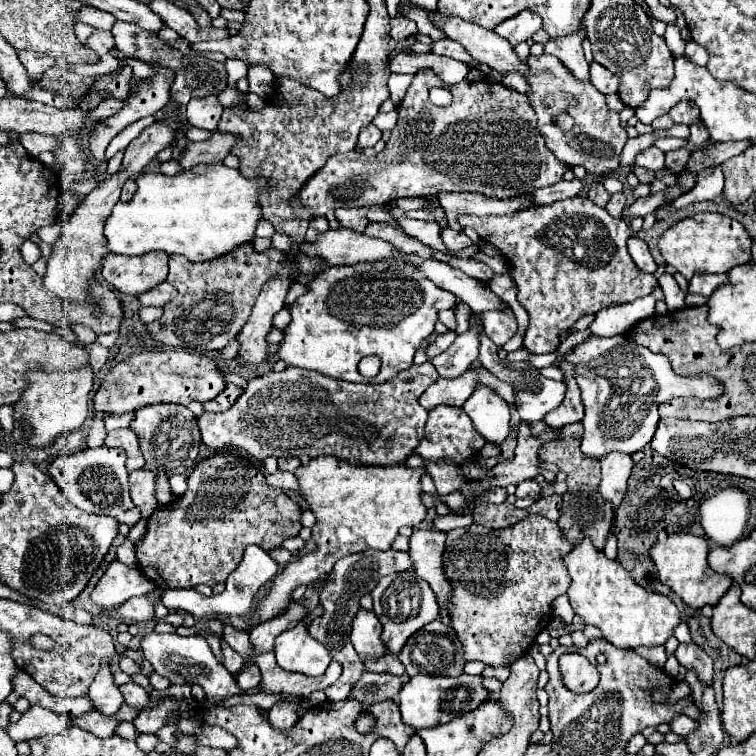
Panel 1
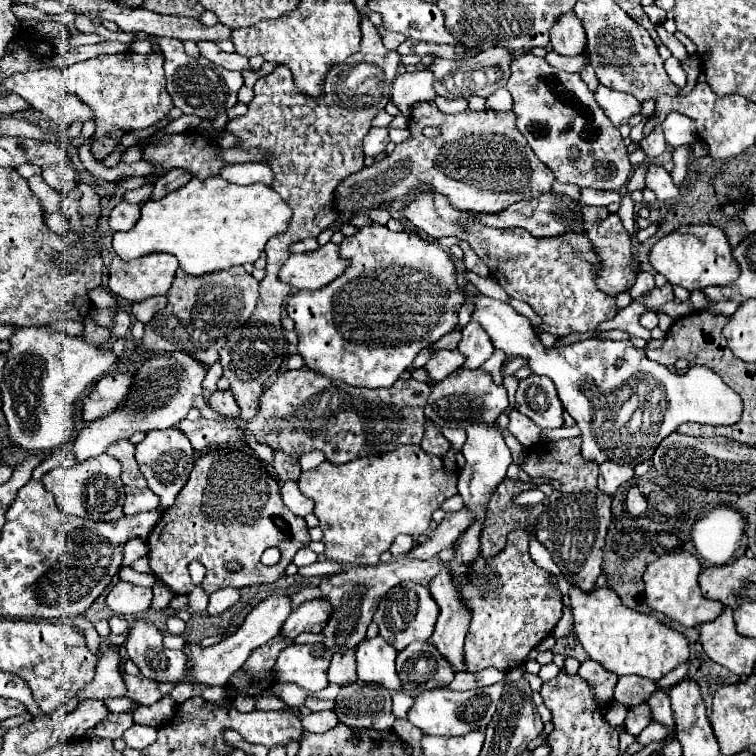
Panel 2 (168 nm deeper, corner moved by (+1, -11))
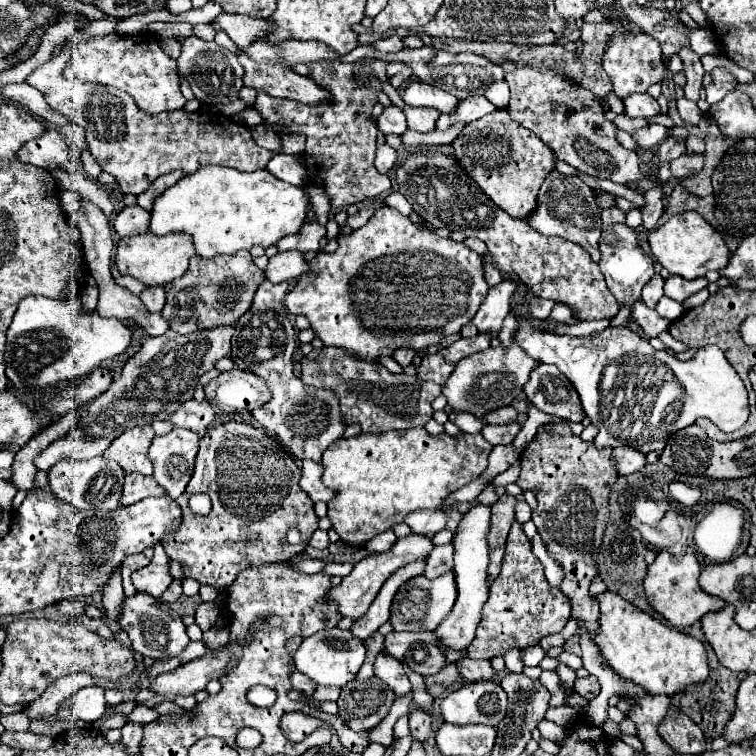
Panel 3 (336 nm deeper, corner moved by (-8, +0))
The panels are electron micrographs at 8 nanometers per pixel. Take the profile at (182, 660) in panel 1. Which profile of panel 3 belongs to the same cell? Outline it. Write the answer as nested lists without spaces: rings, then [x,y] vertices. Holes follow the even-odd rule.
[[[138,591],[132,597],[124,597],[120,607],[122,611],[118,617],[118,625],[130,637],[132,649],[138,651],[140,655],[152,657],[152,659],[172,657],[172,655],[178,655],[190,643],[182,617],[178,613],[166,611],[164,603],[160,603],[156,597]]]

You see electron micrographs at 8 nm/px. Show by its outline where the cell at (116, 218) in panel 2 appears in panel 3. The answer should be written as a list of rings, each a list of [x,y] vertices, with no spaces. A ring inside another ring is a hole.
[[[138,205],[124,207],[118,217],[114,219],[114,231],[120,237],[130,237],[130,235],[140,235],[146,233],[150,225],[150,213]]]

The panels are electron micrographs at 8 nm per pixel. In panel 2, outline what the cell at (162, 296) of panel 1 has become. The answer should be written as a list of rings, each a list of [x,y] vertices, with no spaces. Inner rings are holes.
[[[153,296],[153,298],[147,298],[147,300],[141,300],[141,302],[135,302],[131,306],[131,314],[141,320],[143,324],[147,324],[159,310],[163,310],[167,304],[167,298],[165,296]]]

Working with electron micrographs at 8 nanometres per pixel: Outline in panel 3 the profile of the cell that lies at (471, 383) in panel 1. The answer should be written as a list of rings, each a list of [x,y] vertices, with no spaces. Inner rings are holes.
[[[512,339],[508,347],[488,347],[484,351],[474,353],[472,357],[466,357],[456,365],[452,377],[442,387],[442,393],[448,399],[448,405],[454,411],[474,411],[476,417],[482,417],[482,413],[494,411],[498,407],[510,405],[516,397],[522,395],[522,387],[528,381],[530,373],[540,365],[540,361],[528,357],[524,349]]]

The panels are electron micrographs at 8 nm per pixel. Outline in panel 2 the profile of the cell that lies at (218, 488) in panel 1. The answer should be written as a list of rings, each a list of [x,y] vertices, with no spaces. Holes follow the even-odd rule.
[[[243,452],[205,454],[195,462],[189,482],[177,494],[175,504],[161,512],[157,526],[147,538],[147,556],[155,578],[175,596],[193,592],[195,586],[189,578],[187,566],[189,562],[199,560],[207,568],[201,588],[207,594],[213,594],[225,586],[245,588],[255,584],[273,584],[279,580],[295,552],[309,544],[307,530],[305,518],[295,516],[289,508],[285,508],[279,496],[279,484],[265,464],[245,456]],[[271,514],[287,514],[289,536],[271,522]],[[271,546],[281,548],[281,560],[275,566],[263,566],[259,558],[265,548]],[[229,562],[239,562],[241,568],[231,572],[227,570]]]

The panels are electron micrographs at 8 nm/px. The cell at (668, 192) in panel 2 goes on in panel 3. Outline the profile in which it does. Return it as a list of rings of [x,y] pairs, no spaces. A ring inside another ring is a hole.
[[[696,153],[696,155],[682,155],[678,159],[672,161],[672,175],[680,181],[692,177],[694,173],[698,175],[704,167],[704,155]]]

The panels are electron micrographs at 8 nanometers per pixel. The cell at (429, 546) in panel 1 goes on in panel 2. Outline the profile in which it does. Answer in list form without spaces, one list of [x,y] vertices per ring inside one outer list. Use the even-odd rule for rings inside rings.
[[[441,562],[441,572],[435,578],[431,578],[427,586],[433,600],[439,606],[439,618],[431,642],[449,660],[453,670],[461,672],[465,670],[465,666],[461,666],[461,652],[471,622],[471,612],[461,606],[461,600],[457,598],[457,588],[449,574],[451,574],[449,566]]]

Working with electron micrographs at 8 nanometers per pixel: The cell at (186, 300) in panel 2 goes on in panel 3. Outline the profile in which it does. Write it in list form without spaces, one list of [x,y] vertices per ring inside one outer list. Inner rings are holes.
[[[238,251],[230,257],[192,257],[188,271],[182,279],[166,283],[166,305],[162,317],[170,321],[170,329],[176,333],[194,333],[198,329],[210,329],[212,325],[238,321],[252,305],[252,297],[262,283],[262,271],[252,263],[248,251]]]

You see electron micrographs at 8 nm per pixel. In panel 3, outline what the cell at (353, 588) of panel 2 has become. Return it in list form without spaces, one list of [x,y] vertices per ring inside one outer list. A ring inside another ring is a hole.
[[[448,543],[448,545],[442,545],[442,547],[434,547],[430,557],[426,559],[426,571],[424,571],[424,577],[438,577],[446,571],[450,571],[454,567],[454,543]]]

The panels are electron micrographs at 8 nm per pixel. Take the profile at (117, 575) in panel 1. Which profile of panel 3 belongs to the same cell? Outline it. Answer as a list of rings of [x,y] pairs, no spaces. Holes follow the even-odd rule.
[[[157,543],[153,549],[152,561],[148,563],[148,567],[142,567],[132,573],[132,583],[138,591],[150,593],[152,597],[160,597],[168,589],[168,585],[172,583],[170,557],[166,555],[161,543]]]

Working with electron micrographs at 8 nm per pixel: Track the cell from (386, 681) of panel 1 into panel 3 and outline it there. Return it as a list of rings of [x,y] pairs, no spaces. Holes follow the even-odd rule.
[[[376,677],[368,681],[354,679],[350,685],[342,687],[338,697],[338,717],[350,727],[352,731],[366,733],[376,727],[390,711],[394,703],[394,693],[380,685]]]

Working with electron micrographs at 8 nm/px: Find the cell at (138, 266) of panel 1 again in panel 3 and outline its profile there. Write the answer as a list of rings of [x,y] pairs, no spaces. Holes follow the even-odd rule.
[[[142,233],[134,237],[124,237],[118,243],[116,249],[116,265],[122,275],[132,275],[134,279],[142,281],[144,285],[166,285],[178,277],[182,277],[188,269],[190,257],[196,255],[196,247],[190,235],[186,233],[168,233],[168,235],[154,235],[154,233]]]

